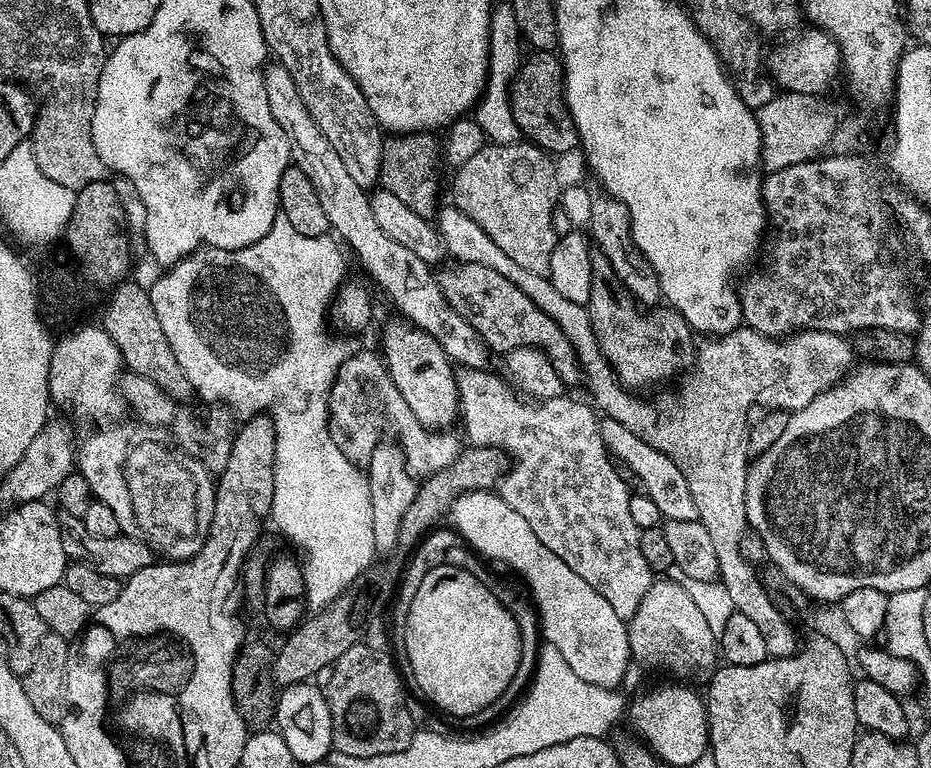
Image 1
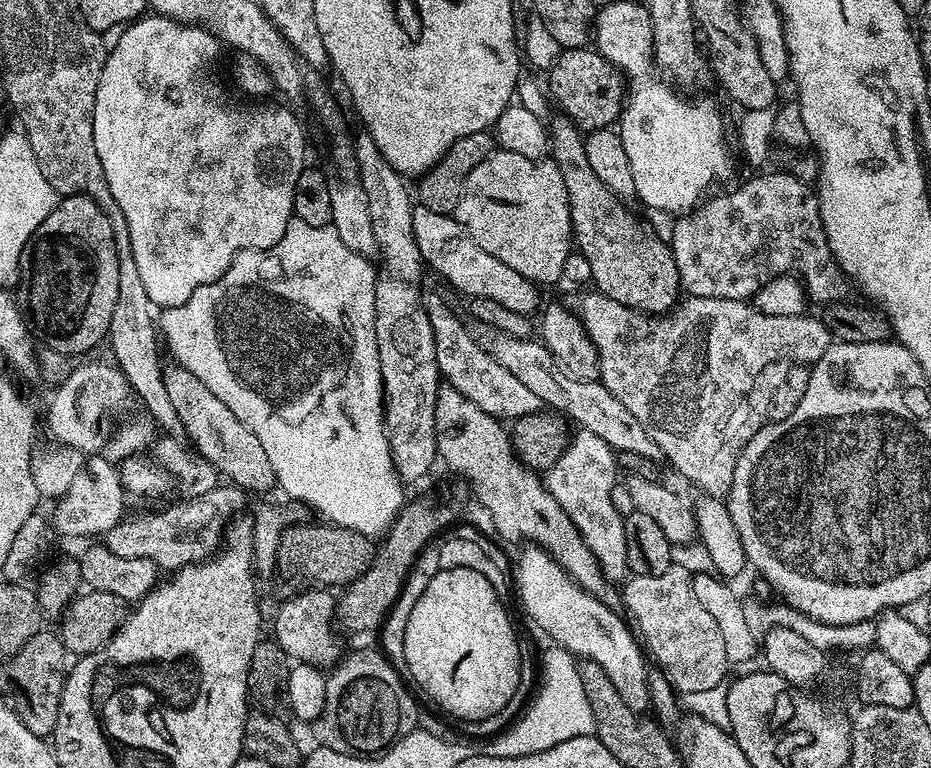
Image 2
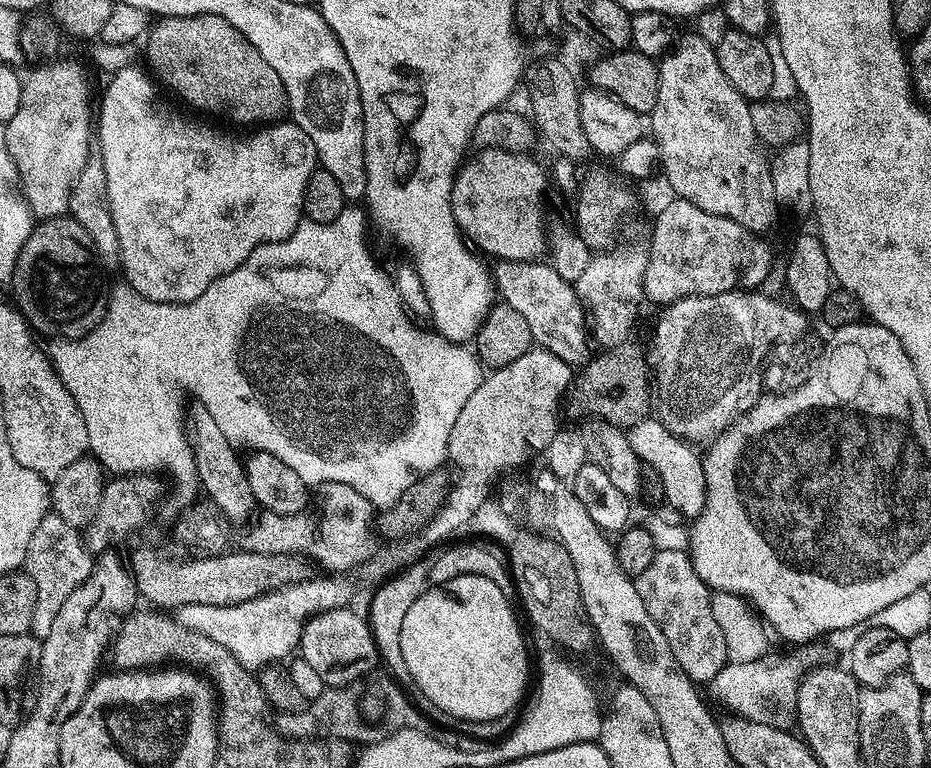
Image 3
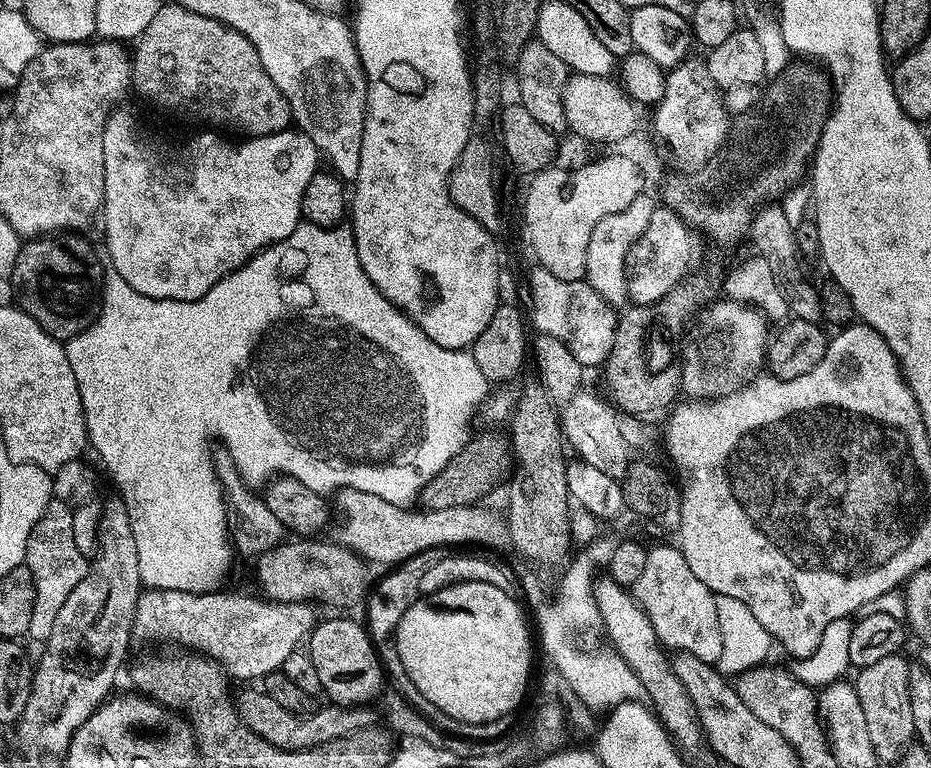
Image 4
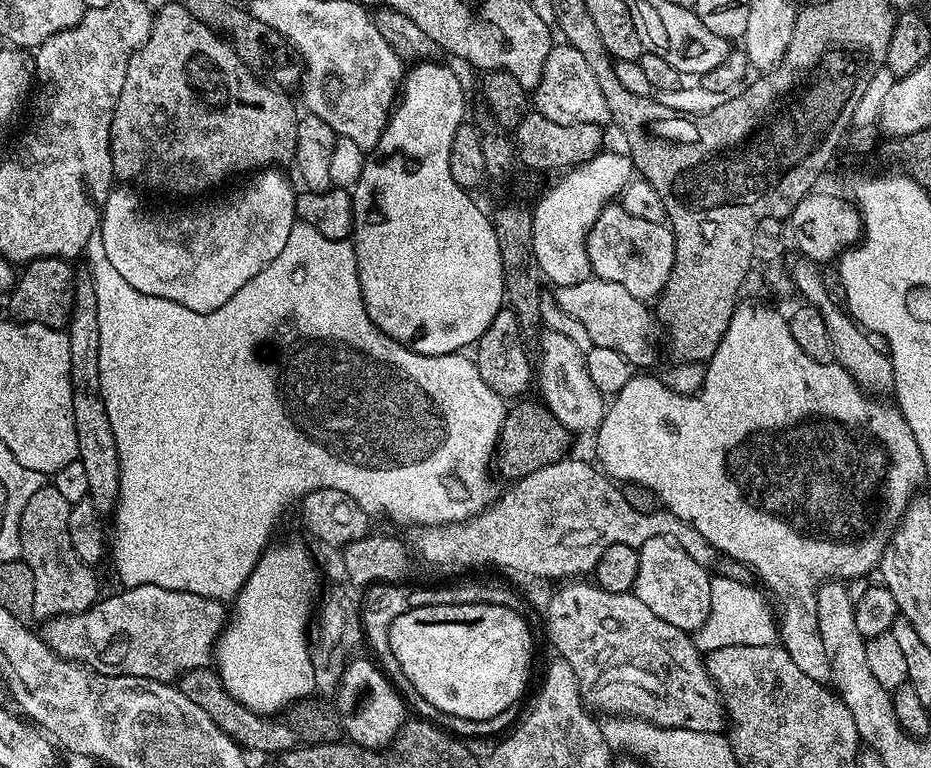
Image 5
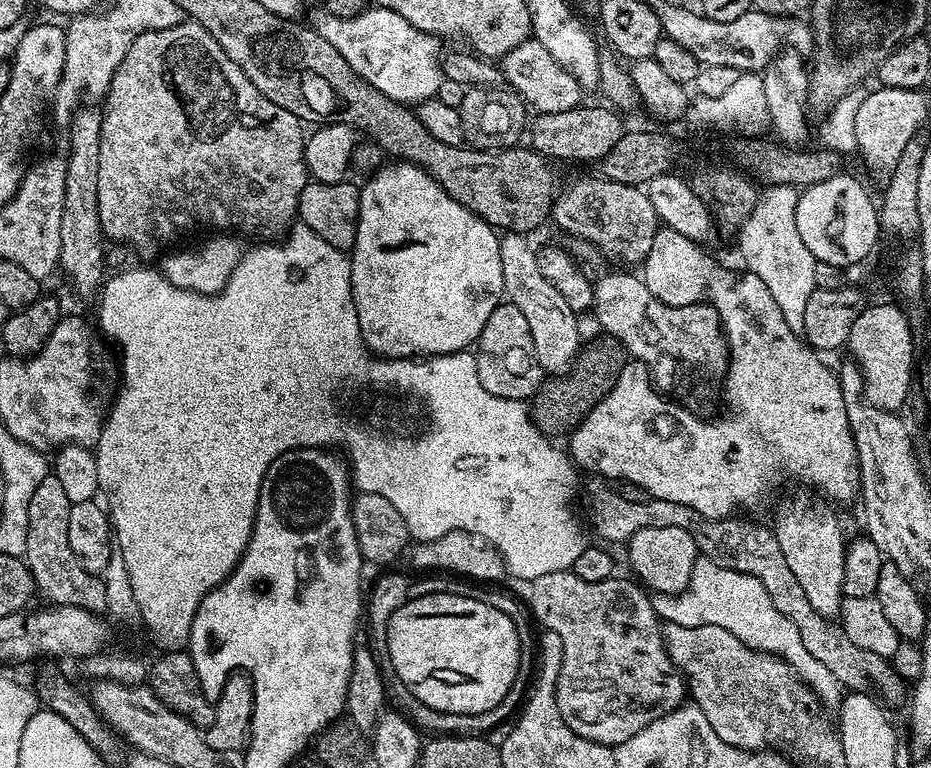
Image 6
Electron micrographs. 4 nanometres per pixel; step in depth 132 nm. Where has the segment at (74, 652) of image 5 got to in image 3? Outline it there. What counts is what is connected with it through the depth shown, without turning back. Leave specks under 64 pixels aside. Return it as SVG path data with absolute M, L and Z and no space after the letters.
M319 574L313 580L296 580L293 584L281 583L280 587L264 592L250 602L234 606L182 606L175 609L175 619L206 638L214 638L218 646L226 646L244 668L259 670L291 657L299 649L304 623L318 612L347 608L353 602L360 580L356 574Z

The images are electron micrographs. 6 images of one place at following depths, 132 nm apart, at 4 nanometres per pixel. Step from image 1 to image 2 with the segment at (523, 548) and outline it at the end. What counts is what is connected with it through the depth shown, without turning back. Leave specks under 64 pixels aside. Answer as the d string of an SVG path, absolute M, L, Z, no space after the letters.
M535 546L524 547L528 548L522 549L520 557L514 560L514 584L533 622L549 632L553 645L566 649L577 658L593 660L602 665L618 694L622 694L622 702L626 702L630 710L643 713L650 704L650 671L644 665L645 649L633 629L624 625L615 607L605 604L599 596L593 596L585 588L580 588L550 553Z

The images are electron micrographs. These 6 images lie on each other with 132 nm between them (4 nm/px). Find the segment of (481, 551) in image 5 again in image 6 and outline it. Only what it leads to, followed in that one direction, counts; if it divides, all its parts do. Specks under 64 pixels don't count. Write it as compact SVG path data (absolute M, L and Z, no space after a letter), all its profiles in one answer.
M600 488L592 496L592 528L602 539L627 542L632 535L638 533L638 530L642 530L643 527L682 527L696 543L703 559L712 560L718 566L726 566L735 572L750 574L754 578L758 578L758 582L762 582L762 586L766 586L766 594L770 594L774 606L778 606L778 610L782 610L782 614L786 614L786 618L790 618L790 622L794 622L794 626L798 626L798 635L802 638L802 646L806 646L806 651L813 658L818 658L818 662L822 662L822 666L826 666L826 670L830 670L830 674L834 674L834 678L838 678L841 685L852 686L848 684L854 683L855 680L869 680L890 703L898 703L903 696L905 699L906 682L892 669L891 663L885 657L870 654L870 650L862 650L858 646L854 646L854 642L847 640L843 631L831 619L818 614L818 610L814 610L814 606L810 606L802 586L798 586L798 578L794 578L790 566L786 566L786 558L782 554L782 546L778 546L775 531L771 527L763 528L760 524L751 524L748 520L736 519L740 518L709 520L707 516L692 510L690 506L682 506L682 502L666 502L665 500L651 498L644 502L630 502L622 498L619 491L612 489L611 492L608 488Z

